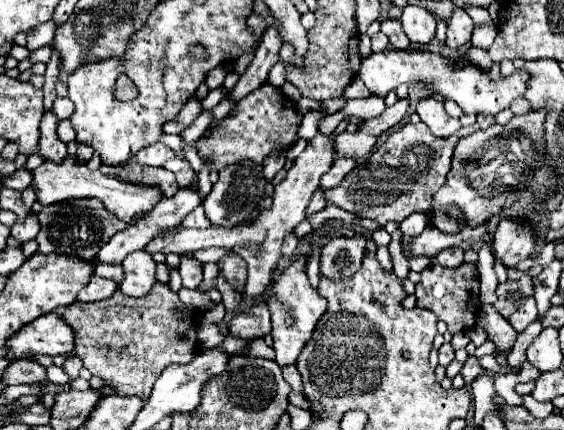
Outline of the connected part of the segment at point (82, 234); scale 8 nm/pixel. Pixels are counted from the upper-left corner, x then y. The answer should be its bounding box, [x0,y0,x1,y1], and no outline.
[37,199,129,261]

